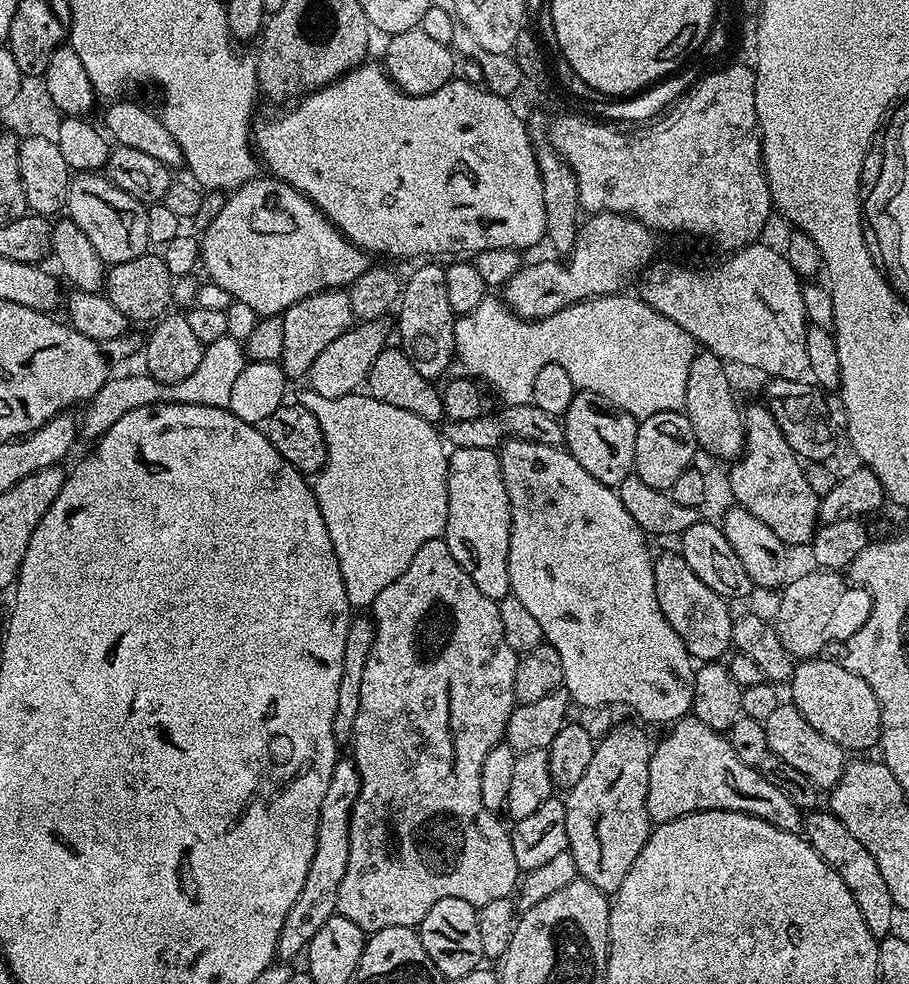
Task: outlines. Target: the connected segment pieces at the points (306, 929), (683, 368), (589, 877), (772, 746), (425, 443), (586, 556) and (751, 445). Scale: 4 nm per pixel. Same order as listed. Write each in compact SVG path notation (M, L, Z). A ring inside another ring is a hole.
M337 759L334 770L330 774L330 786L326 786L326 795L322 798L322 810L318 810L314 858L310 862L310 870L306 870L306 883L302 885L302 891L298 893L294 906L290 906L290 914L286 914L286 922L282 922L282 934L278 934L276 954L281 961L290 962L299 952L301 955L314 938L314 934L318 934L318 930L322 930L322 926L326 926L326 922L330 922L330 918L337 915L338 886L342 886L342 874L346 874L346 862L350 860L350 818L359 793L360 772L356 768L355 760Z
M628 295L597 296L590 300L581 300L579 304L571 304L569 308L558 310L541 320L521 320L504 303L503 299L496 298L496 300L492 300L493 298L486 298L482 302L478 302L478 306L474 306L474 310L470 310L470 314L457 316L456 325L454 326L455 359L458 361L458 364L464 367L463 375L465 377L475 378L485 385L488 383L504 399L503 403L505 405L532 403L534 378L537 376L538 370L542 370L542 366L547 364L557 364L562 366L562 370L566 370L566 374L570 374L570 382L574 382L577 390L593 392L602 398L606 398L620 411L636 417L637 421L650 418L650 414L658 414L659 412L679 412L683 409L684 399L686 398L686 378L690 374L690 362L694 362L698 351L696 340L690 334L686 334L686 330L682 330L682 326L678 326L678 322L670 322L670 318L666 318L662 313L654 311L646 301L637 298L635 295L632 295L633 297Z
M639 723L636 724L620 724L605 734L604 741L601 739L597 743L594 758L590 758L590 766L586 766L586 774L582 774L573 788L567 789L564 800L568 851L574 858L579 879L598 886L598 890L605 894L615 894L619 890L626 874L630 874L630 866L634 866L634 858L642 854L642 846L646 846L650 835L646 790L650 782L653 745L648 744L648 736L643 732L645 729Z
M781 702L770 714L770 718L764 721L766 730L766 742L769 753L778 758L782 758L789 766L795 766L801 774L806 774L810 782L821 790L831 790L844 773L846 763L845 749L838 746L838 742L830 742L826 734L818 734L806 718L796 709L796 705L791 702Z
M304 390L298 396L299 403L318 418L318 426L322 426L322 434L326 438L328 463L315 477L314 491L322 522L326 522L326 530L338 558L338 570L342 570L346 598L356 610L367 609L378 593L399 578L406 566L410 566L410 558L418 554L423 544L443 537L448 517L450 455L431 419L388 406L369 394L360 395L322 398L322 394Z
M506 440L498 449L500 457L500 469L502 470L502 482L506 482L506 494L510 498L510 514L512 515L512 533L510 534L510 554L508 555L508 569L510 570L510 586L512 587L511 595L518 598L518 602L522 602L522 606L526 606L526 610L530 610L530 615L538 621L538 626L542 626L542 634L545 641L550 646L554 646L554 650L558 650L558 655L562 658L562 678L564 679L562 688L567 692L569 701L573 705L581 704L584 708L604 708L607 704L625 704L628 708L633 708L639 719L645 725L648 724L664 724L663 726L671 726L677 720L683 720L685 716L692 711L692 699L694 698L694 678L696 677L696 668L692 655L686 650L686 646L682 646L682 638L678 638L678 634L674 634L674 626L670 626L670 622L666 622L666 614L662 614L662 610L658 606L658 594L654 590L654 563L653 553L648 553L649 541L646 539L646 533L637 526L634 518L630 518L630 514L626 514L626 506L622 506L619 495L609 485L598 482L594 478L594 474L586 474L586 470L582 470L582 466L578 466L578 462L572 456L569 456L563 447L551 448L545 444L538 442L526 442L525 440Z
M757 402L757 404L750 405L749 408L745 407L743 414L744 450L731 465L732 473L728 476L728 488L732 491L733 498L736 499L733 501L750 514L754 514L754 518L758 518L758 522L770 526L770 530L774 530L774 534L778 534L778 538L785 546L811 545L820 524L820 497L814 494L814 490L810 490L810 482L806 482L805 465L790 446L790 442L786 442L782 430L774 422L774 414L770 414L767 406Z

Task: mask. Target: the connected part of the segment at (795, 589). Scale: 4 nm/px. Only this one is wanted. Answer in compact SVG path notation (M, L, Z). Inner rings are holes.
M836 570L811 571L805 576L793 575L783 585L774 619L782 646L797 661L819 657L827 644L851 638L866 618L870 618L872 609L872 593L867 587L853 586L847 579L844 581L840 577L843 575Z

